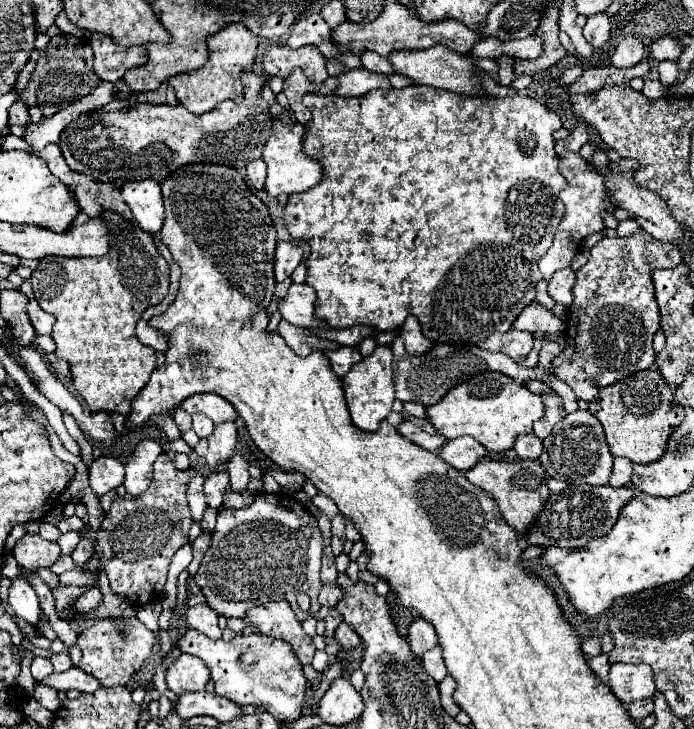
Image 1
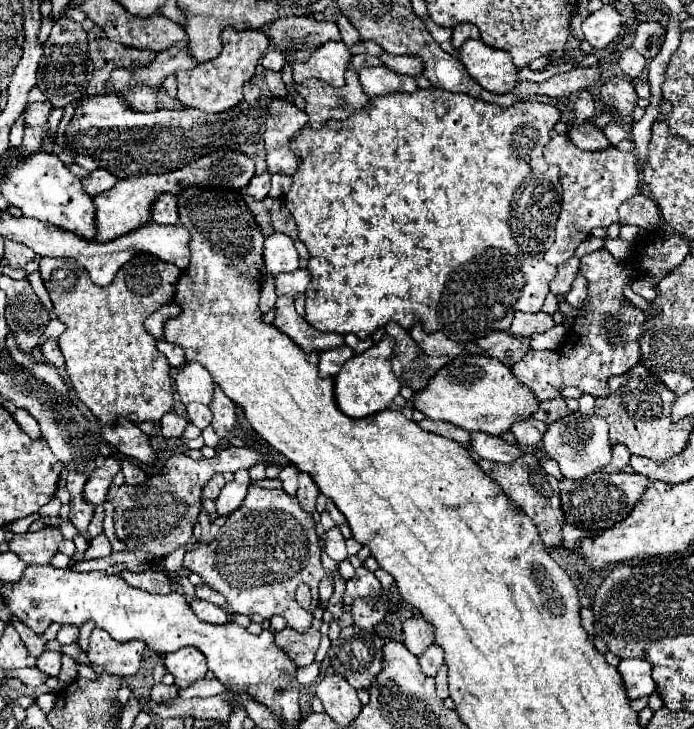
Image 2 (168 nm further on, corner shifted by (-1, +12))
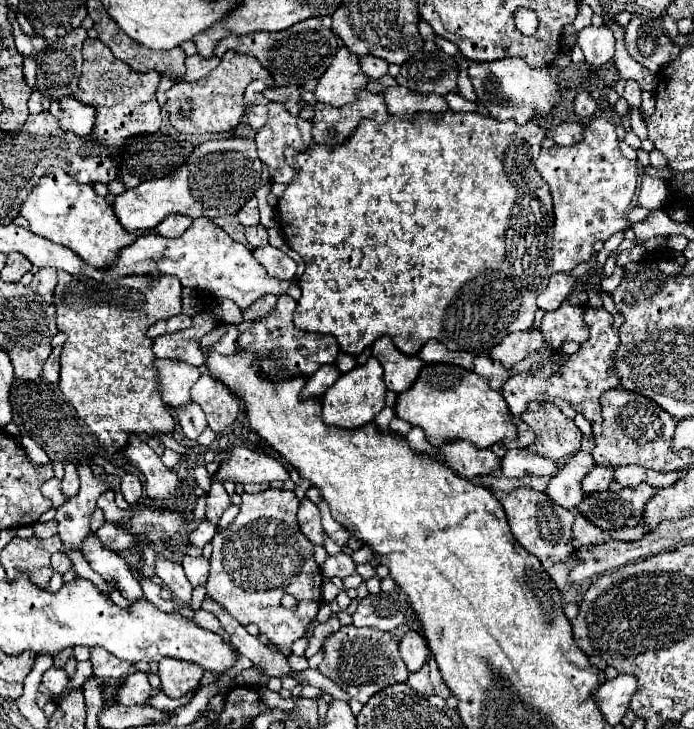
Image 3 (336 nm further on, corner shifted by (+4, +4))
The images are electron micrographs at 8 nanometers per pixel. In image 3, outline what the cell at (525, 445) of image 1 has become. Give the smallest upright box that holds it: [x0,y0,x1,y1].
[503,416,535,448]

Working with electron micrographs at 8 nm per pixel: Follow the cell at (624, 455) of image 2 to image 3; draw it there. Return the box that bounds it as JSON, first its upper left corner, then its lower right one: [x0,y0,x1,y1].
[581,466,613,494]

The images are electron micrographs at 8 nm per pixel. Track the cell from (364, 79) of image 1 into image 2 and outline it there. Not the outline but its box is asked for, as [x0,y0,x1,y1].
[358,66,418,96]

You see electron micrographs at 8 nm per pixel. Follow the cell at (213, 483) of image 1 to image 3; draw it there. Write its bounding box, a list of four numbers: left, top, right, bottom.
[205,482,231,528]

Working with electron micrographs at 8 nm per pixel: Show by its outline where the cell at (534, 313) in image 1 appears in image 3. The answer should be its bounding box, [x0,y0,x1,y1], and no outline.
[491,330,543,368]

